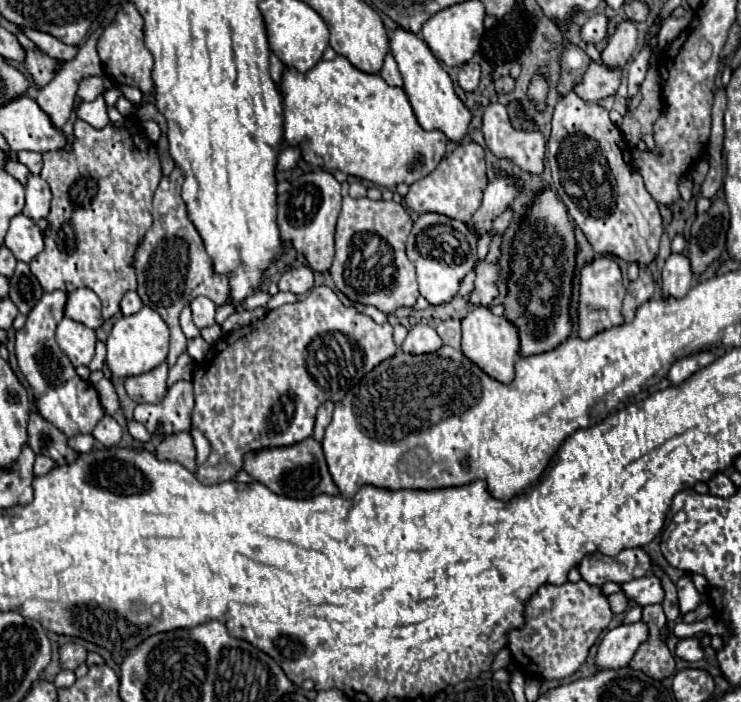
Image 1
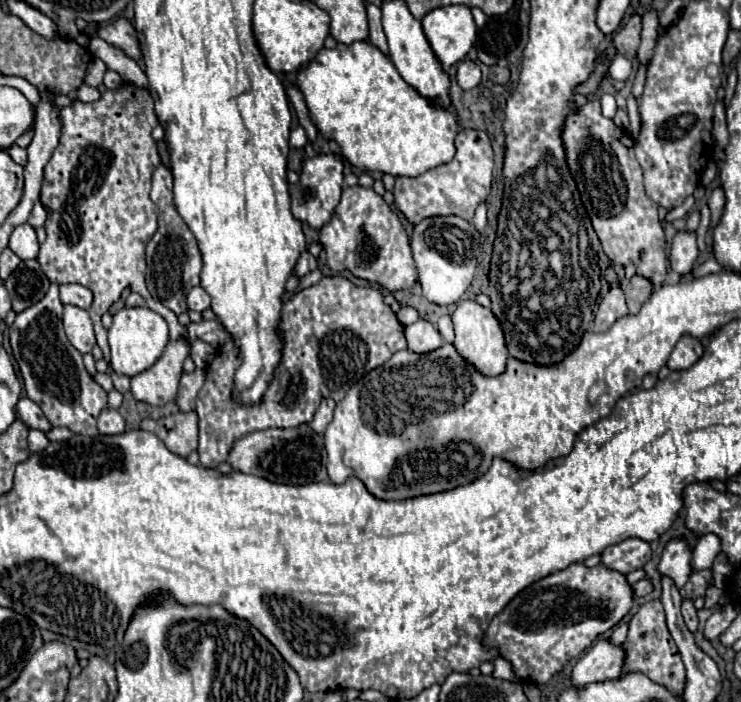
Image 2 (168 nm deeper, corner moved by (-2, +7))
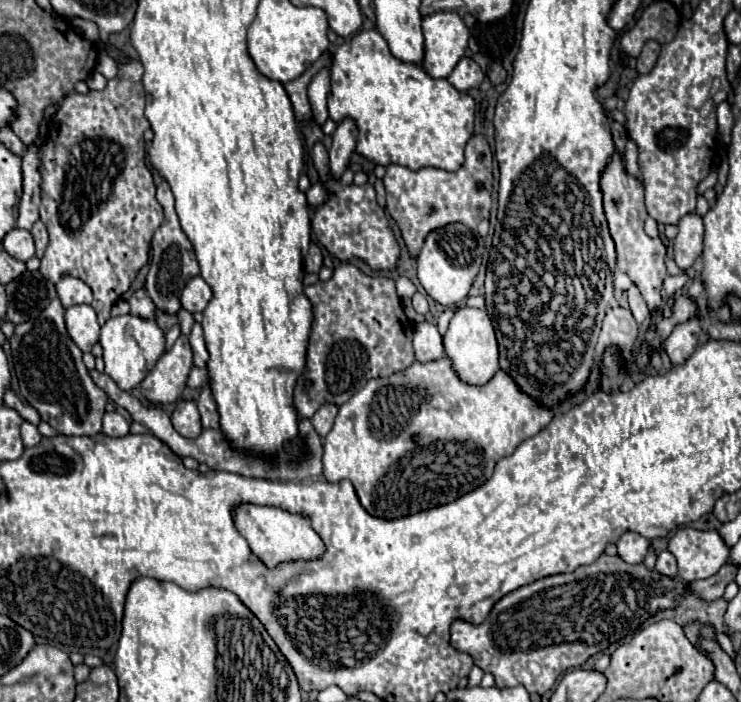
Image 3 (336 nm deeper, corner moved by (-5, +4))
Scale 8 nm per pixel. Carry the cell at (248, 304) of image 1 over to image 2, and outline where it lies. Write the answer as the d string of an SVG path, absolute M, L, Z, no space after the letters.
M305 250L305 252L301 254L297 266L295 266L295 274L297 274L297 276L305 276L305 274L313 272L315 268L317 268L317 260L311 256L311 252Z

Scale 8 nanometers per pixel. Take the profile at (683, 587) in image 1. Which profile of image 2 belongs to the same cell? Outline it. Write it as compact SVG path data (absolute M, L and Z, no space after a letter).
M705 534L697 546L695 546L695 554L693 554L693 568L695 570L703 570L703 568L711 568L715 556L721 552L721 540L717 534Z

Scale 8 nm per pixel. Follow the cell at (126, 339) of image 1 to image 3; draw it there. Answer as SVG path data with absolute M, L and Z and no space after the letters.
M120 315L112 317L104 323L102 335L100 335L100 345L104 349L104 363L106 363L106 373L118 383L120 389L130 391L140 385L140 381L154 369L162 353L166 351L166 339L162 329L154 319L142 319L138 315Z

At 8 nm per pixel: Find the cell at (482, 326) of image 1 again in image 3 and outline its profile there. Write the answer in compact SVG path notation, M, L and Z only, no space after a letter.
M472 307L456 309L450 321L450 327L444 335L444 349L446 349L446 355L454 363L454 371L460 375L462 381L470 385L486 385L500 369L498 367L498 341L494 335L492 321L484 309L472 309Z

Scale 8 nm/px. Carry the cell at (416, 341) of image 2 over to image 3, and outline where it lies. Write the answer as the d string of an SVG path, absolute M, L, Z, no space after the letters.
M430 321L416 323L416 327L414 327L414 353L416 353L416 361L420 361L420 363L444 357L442 335L438 333L434 323L430 323Z

